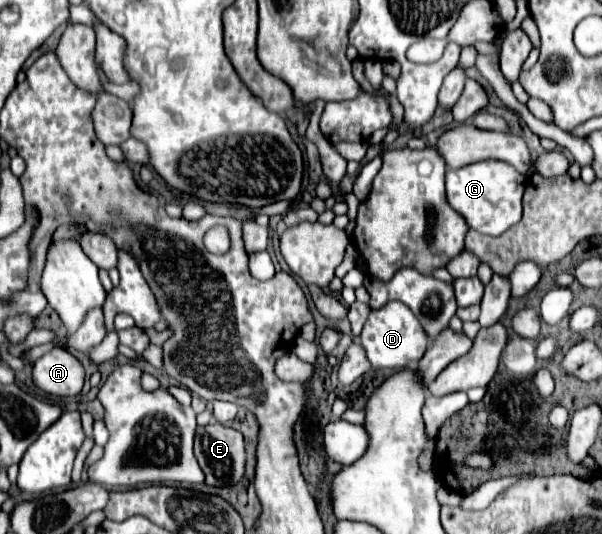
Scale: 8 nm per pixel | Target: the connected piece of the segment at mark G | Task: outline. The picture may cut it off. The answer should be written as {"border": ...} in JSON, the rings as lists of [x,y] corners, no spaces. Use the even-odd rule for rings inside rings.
{"border":[[[488,159],[466,165],[462,169],[446,171],[446,195],[448,203],[466,219],[466,223],[482,235],[502,235],[516,225],[522,217],[522,197],[527,180],[512,165]]]}

